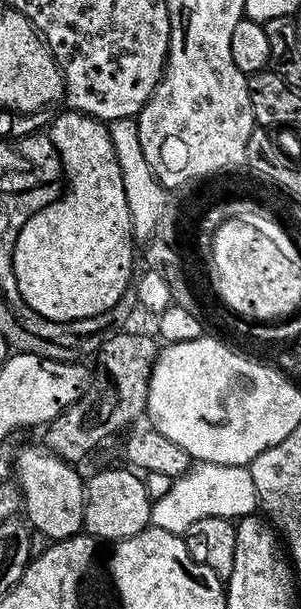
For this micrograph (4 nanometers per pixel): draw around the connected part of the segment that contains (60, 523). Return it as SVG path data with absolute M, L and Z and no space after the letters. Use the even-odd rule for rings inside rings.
M40 446L29 447L17 458L18 465L23 465L21 494L25 499L25 514L27 510L31 517L30 525L52 543L58 544L76 537L84 529L83 513L87 503L85 478L70 462L64 462L51 450Z

